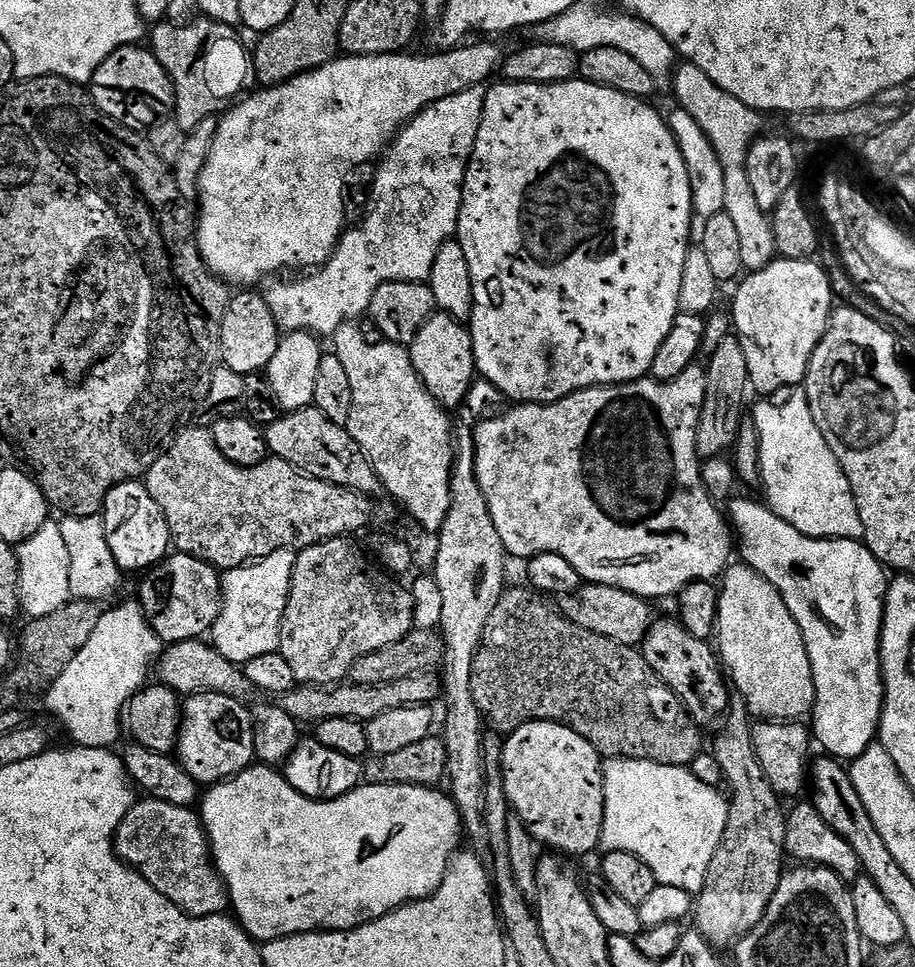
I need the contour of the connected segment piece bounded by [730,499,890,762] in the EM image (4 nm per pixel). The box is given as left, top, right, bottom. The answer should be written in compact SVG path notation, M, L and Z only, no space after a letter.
M736 500L731 501L732 516L730 515L730 524L734 529L735 539L738 541L738 552L742 555L743 563L752 568L758 574L762 574L762 578L766 578L766 582L770 582L778 590L778 594L782 594L782 598L786 602L786 606L790 610L790 614L794 614L794 618L798 622L798 626L802 630L802 638L806 642L806 654L810 658L810 666L814 674L814 690L816 691L816 704L810 713L811 731L814 733L814 740L817 745L820 744L827 755L841 761L851 762L857 760L869 746L877 739L880 731L880 715L884 709L884 676L880 672L880 631L882 630L882 622L884 621L884 596L888 592L890 583L889 577L886 575L886 569L880 563L879 558L868 548L868 545L859 540L816 540L813 536L802 534L798 530L794 530L794 526L790 526L782 518L778 518L778 514L774 514L767 503L756 500Z

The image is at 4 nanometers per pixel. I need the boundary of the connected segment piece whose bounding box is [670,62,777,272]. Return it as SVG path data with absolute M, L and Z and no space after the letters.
M687 62L677 67L670 81L671 88L676 95L675 103L686 110L686 114L690 114L698 126L702 126L706 138L710 138L710 146L714 146L714 154L718 154L718 162L722 162L722 174L726 176L726 206L723 212L730 214L730 219L738 229L742 242L742 266L748 272L762 270L777 259L776 243L769 217L754 202L754 190L750 190L746 178L746 158L752 141L765 131L765 117L750 106L738 102L734 94L726 94L726 90L710 82L710 78L706 78L698 66Z

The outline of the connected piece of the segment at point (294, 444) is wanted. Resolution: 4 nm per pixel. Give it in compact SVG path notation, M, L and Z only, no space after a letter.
M315 406L299 408L296 412L284 412L270 425L267 425L264 440L268 444L269 453L275 459L290 462L298 471L312 476L315 480L325 480L348 488L351 492L361 492L363 496L375 497L382 485L372 464L362 454L358 442L348 433L347 427L330 422L322 410Z

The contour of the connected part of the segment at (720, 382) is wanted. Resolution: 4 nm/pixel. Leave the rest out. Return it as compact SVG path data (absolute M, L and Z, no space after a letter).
M736 335L722 338L722 342L718 342L718 350L714 350L707 359L706 398L696 431L696 453L701 458L723 456L735 445L736 435L746 416L744 395L750 392L746 354L742 354L740 339Z

